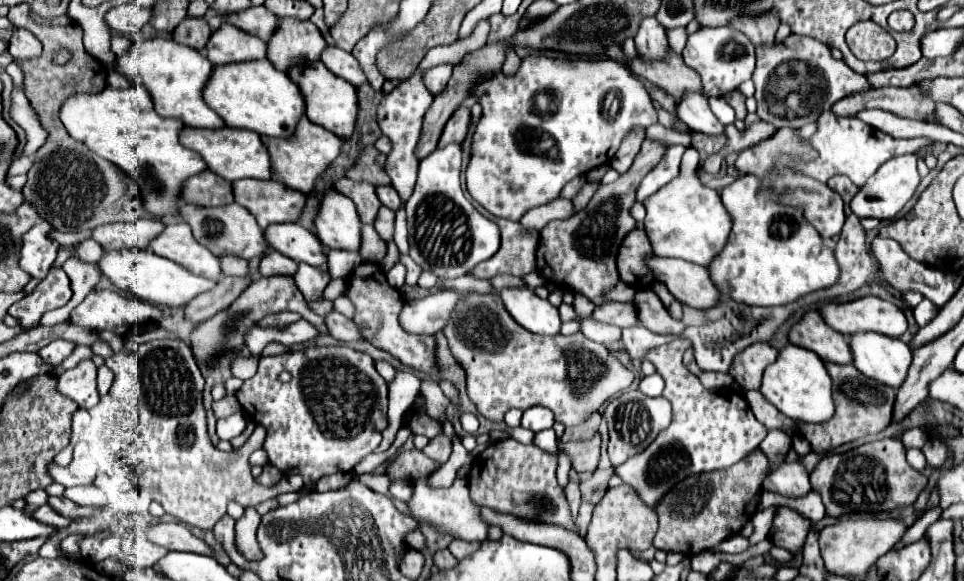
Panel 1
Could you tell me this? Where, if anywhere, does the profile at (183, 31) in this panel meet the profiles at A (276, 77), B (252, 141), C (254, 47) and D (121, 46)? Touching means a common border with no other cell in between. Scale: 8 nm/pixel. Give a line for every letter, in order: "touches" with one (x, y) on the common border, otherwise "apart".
A: apart
B: apart
C: touches (207, 41)
D: apart

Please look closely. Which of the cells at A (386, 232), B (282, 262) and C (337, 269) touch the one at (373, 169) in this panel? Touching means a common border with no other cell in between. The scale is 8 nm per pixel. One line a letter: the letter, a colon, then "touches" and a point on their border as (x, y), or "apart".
A: apart
B: apart
C: apart

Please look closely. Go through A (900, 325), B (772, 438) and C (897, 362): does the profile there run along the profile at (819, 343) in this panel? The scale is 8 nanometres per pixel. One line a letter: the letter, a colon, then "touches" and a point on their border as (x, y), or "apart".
A: touches (829, 325)
B: apart
C: touches (851, 349)

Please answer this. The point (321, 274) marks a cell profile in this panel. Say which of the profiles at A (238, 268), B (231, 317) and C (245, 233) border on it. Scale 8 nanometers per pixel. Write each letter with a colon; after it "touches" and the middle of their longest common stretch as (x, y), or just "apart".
A: apart
B: touches (299, 290)
C: apart

